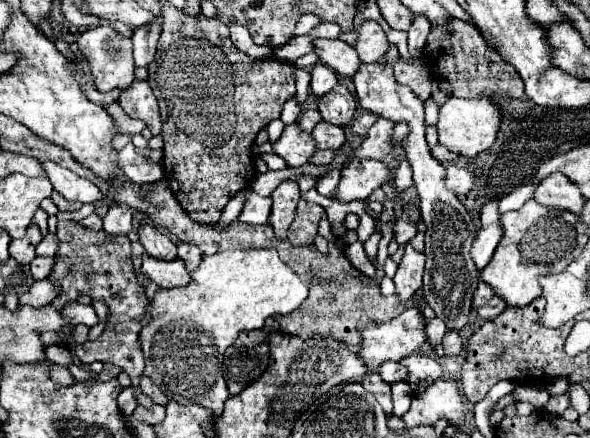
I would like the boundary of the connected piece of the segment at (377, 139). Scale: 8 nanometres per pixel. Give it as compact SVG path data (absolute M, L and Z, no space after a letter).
M380 117L370 127L364 143L352 151L352 155L346 159L346 163L342 167L346 167L354 159L378 159L378 161L382 161L392 149L392 143L390 143L392 129L394 129L394 123L390 123L388 119Z

